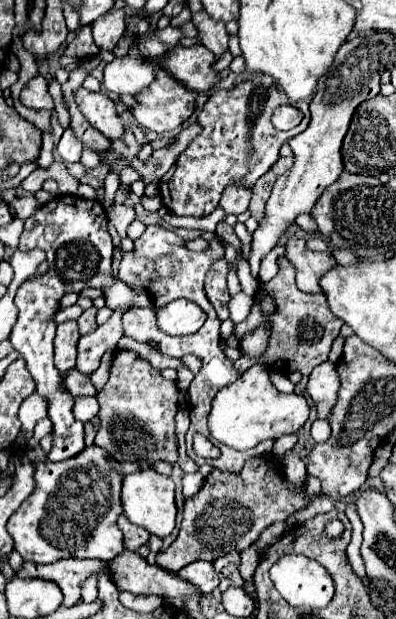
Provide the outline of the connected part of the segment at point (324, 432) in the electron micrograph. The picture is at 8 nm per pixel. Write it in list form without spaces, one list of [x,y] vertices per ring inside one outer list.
[[[317,419],[311,426],[311,436],[316,443],[325,442],[331,435],[331,427],[327,420]]]

